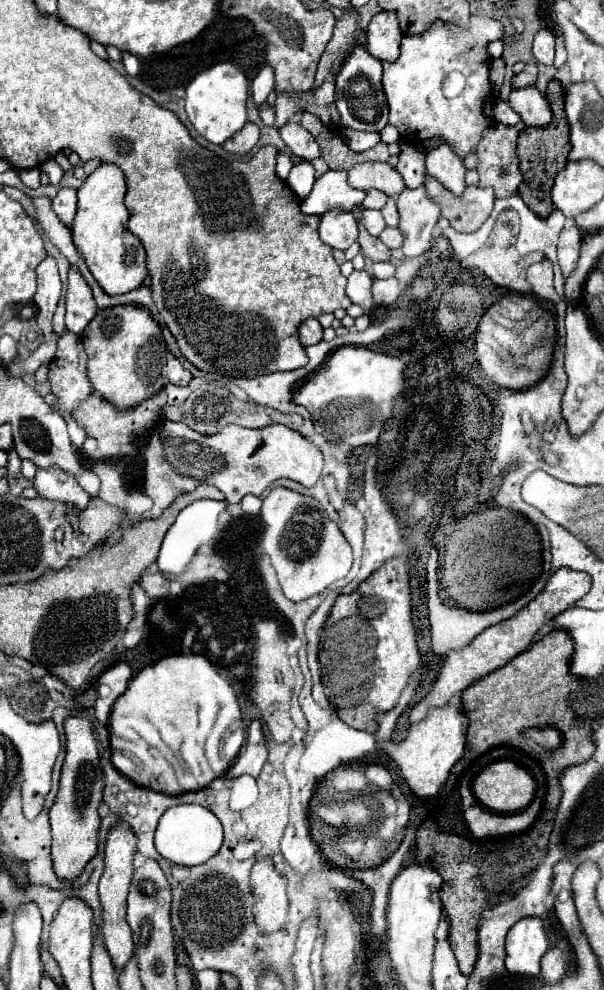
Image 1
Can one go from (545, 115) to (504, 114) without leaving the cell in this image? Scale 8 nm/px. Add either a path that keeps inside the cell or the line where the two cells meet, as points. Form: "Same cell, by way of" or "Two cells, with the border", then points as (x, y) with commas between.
Two cells, with the border (508, 100), (511, 109), (513, 109), (515, 113), (518, 113), (521, 116), (522, 121)

